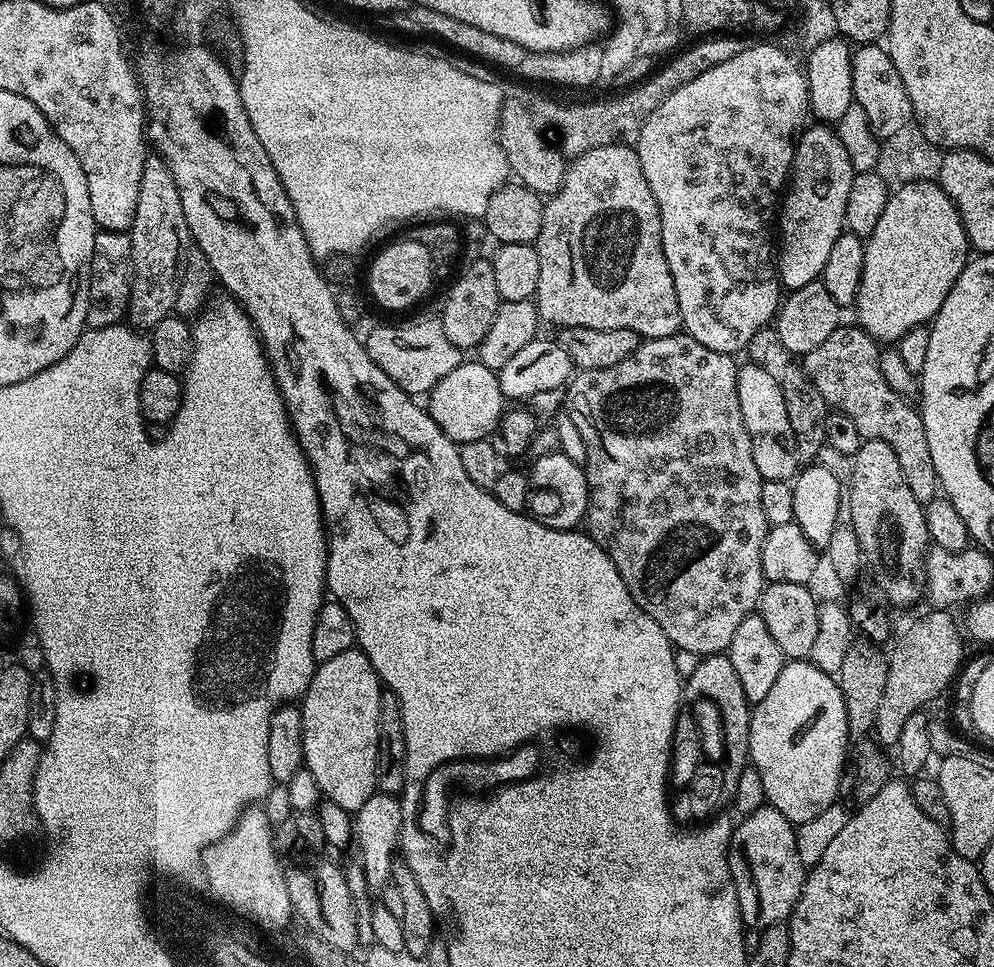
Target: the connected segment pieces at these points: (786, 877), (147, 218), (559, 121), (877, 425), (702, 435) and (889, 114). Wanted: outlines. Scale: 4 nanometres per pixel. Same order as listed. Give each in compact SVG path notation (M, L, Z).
M765 806L743 817L732 830L728 865L738 894L740 919L752 930L763 930L789 919L802 894L806 869L796 849L796 829L778 809Z
M150 154L144 163L138 207L128 233L131 238L132 284L127 319L133 327L150 330L162 318L171 315L176 307L182 260L191 241L177 183L158 154Z
M722 34L719 36L710 36L692 47L680 53L678 56L673 55L668 61L669 64L664 68L659 67L652 75L648 76L644 81L625 89L619 93L617 100L594 100L592 102L556 102L554 100L542 100L534 106L534 114L541 123L547 127L556 128L556 132L560 135L559 147L563 149L569 157L575 158L582 153L588 153L592 149L598 149L600 146L614 144L617 142L632 142L640 134L640 127L646 122L646 118L650 118L650 114L654 110L658 110L658 106L662 106L662 102L680 86L684 86L687 82L692 82L694 78L712 70L716 66L720 66L723 62L728 62L736 54L740 54L744 47L745 41L738 39L738 36L730 34Z
M841 326L802 357L805 376L822 394L829 409L848 415L864 440L881 440L898 454L898 466L906 474L906 482L921 504L929 504L938 495L938 481L934 462L930 458L930 446L926 443L926 430L919 411L907 399L899 396L886 382L885 369L880 369L880 352L873 340L859 326Z
M687 334L657 336L645 339L633 350L630 358L622 358L622 362L618 362L615 366L577 371L563 393L563 395L565 394L563 411L570 418L570 422L574 422L574 426L578 426L582 439L586 441L586 463L582 467L585 476L588 477L587 535L592 537L595 544L602 546L604 553L614 562L618 574L622 574L622 582L626 582L626 590L630 590L634 602L638 602L638 606L642 606L642 610L646 614L650 614L650 618L654 618L654 622L658 622L658 626L662 626L662 634L666 634L666 638L672 643L673 649L679 650L681 653L683 653L682 651L689 652L692 658L719 656L727 653L730 642L734 638L734 630L738 630L738 626L742 623L742 618L751 616L757 611L760 593L764 591L766 583L764 571L762 570L762 542L766 538L770 525L766 514L762 514L762 480L758 474L758 466L754 466L754 454L750 446L750 434L746 430L746 422L742 422L742 406L738 406L738 378L736 377L738 364L737 361L734 362L732 360L735 359L731 355L710 350L710 346L702 346L702 342L698 342L694 337Z
M875 44L859 45L852 55L851 78L854 81L853 101L857 107L866 111L867 120L870 122L871 130L877 136L877 139L885 140L898 133L899 129L910 124L913 121L912 103L906 94L905 83L899 77L898 70L894 67L894 62L890 58L885 47Z

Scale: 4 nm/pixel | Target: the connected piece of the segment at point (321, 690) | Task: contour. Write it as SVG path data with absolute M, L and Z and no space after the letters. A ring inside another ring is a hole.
M353 646L335 658L317 663L316 672L299 705L302 714L302 750L304 768L312 775L321 797L336 803L342 810L355 814L378 789L376 787L376 765L380 758L380 698L382 685L380 676L370 666L370 658Z

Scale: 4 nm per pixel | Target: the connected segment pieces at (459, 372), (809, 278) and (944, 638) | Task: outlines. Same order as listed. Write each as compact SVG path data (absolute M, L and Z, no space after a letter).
M462 362L450 370L450 374L446 374L446 378L442 378L442 382L427 393L426 400L428 413L434 422L438 422L442 431L457 445L489 439L506 411L506 397L500 389L499 375L479 362Z
M816 122L801 131L796 142L796 155L792 158L790 183L782 196L782 203L778 208L778 263L776 274L785 289L791 290L810 286L810 282L820 279L822 270L826 266L826 258L838 242L840 233L845 231L846 198L850 198L853 170L850 154L846 154L846 146L842 146L840 137L831 127Z
M928 610L921 620L914 621L897 638L892 652L887 653L886 690L882 703L878 706L874 729L874 740L879 747L885 750L895 749L898 738L902 738L902 726L906 718L928 706L924 704L930 703L935 696L942 695L947 688L949 691L965 663L965 637L962 635L961 625L952 621L952 615L948 610Z

